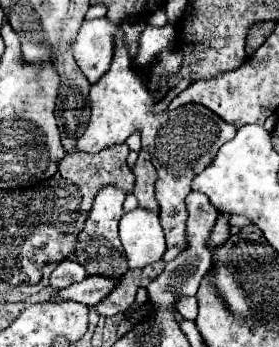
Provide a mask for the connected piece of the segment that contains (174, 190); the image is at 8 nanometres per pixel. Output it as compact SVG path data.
M117 27L115 31L113 63L109 71L95 85L91 85L89 103L91 103L91 119L85 129L85 135L77 141L77 151L97 153L103 147L109 147L113 143L123 143L135 131L141 133L143 149L149 151L151 163L157 171L155 197L159 201L159 219L167 239L167 251L163 255L163 261L175 259L175 255L187 245L185 243L185 221L187 221L185 197L191 193L191 181L197 173L201 173L205 167L213 163L219 147L231 141L237 129L199 103L195 105L187 103L173 111L165 109L155 113L153 109L157 101L151 99L151 93L147 93L145 83L131 69L131 59L129 59L129 51L127 51L125 35L121 27Z

